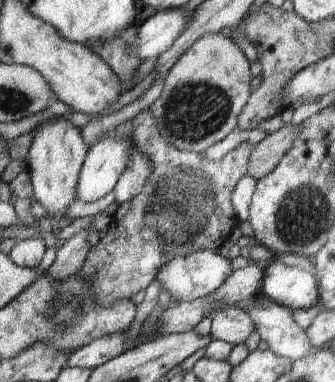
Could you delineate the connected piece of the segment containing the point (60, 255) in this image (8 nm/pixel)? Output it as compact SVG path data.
M87 229L81 230L73 237L67 239L56 252L56 258L49 267L51 280L65 280L81 270L90 246L87 244Z

